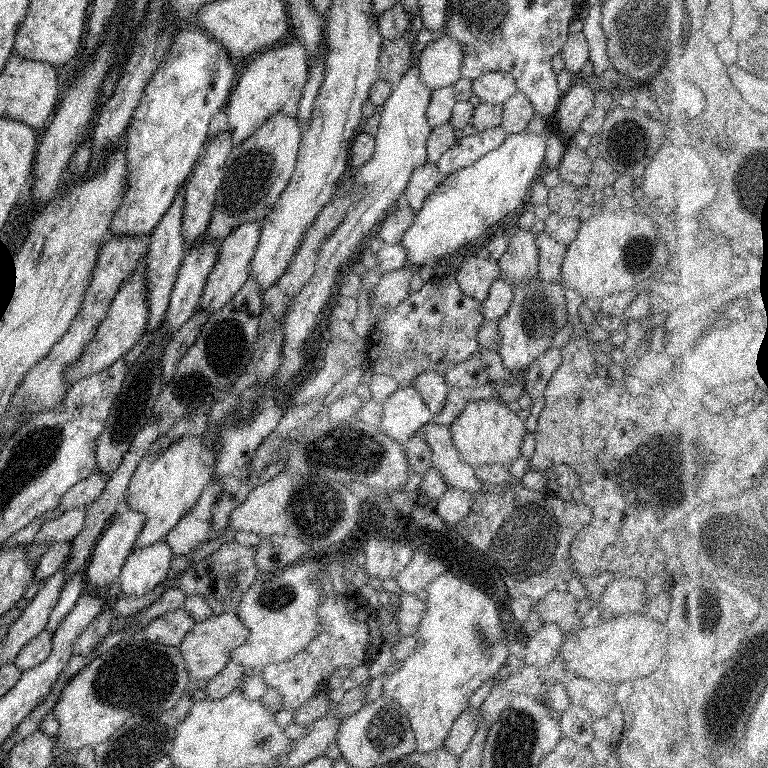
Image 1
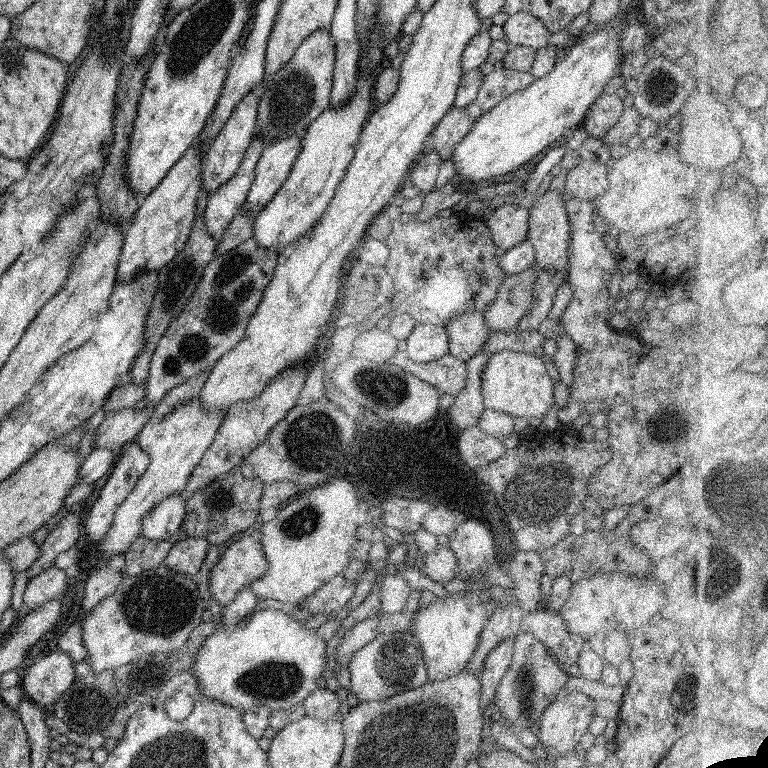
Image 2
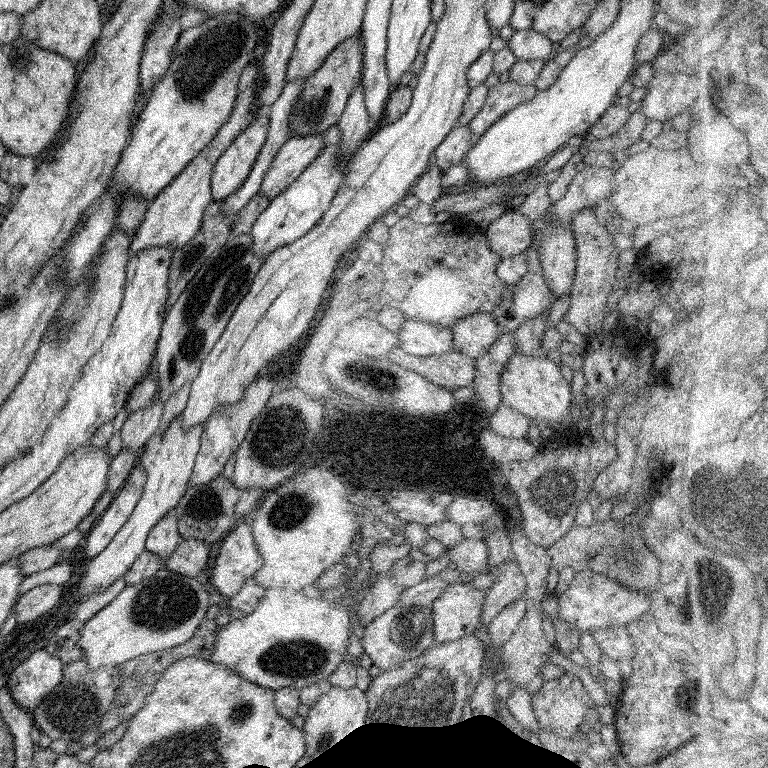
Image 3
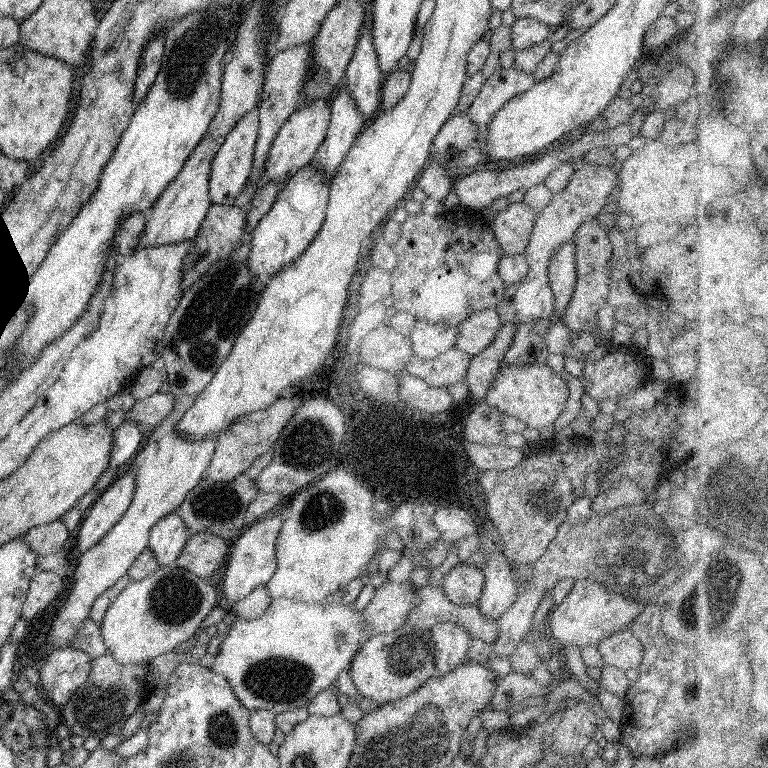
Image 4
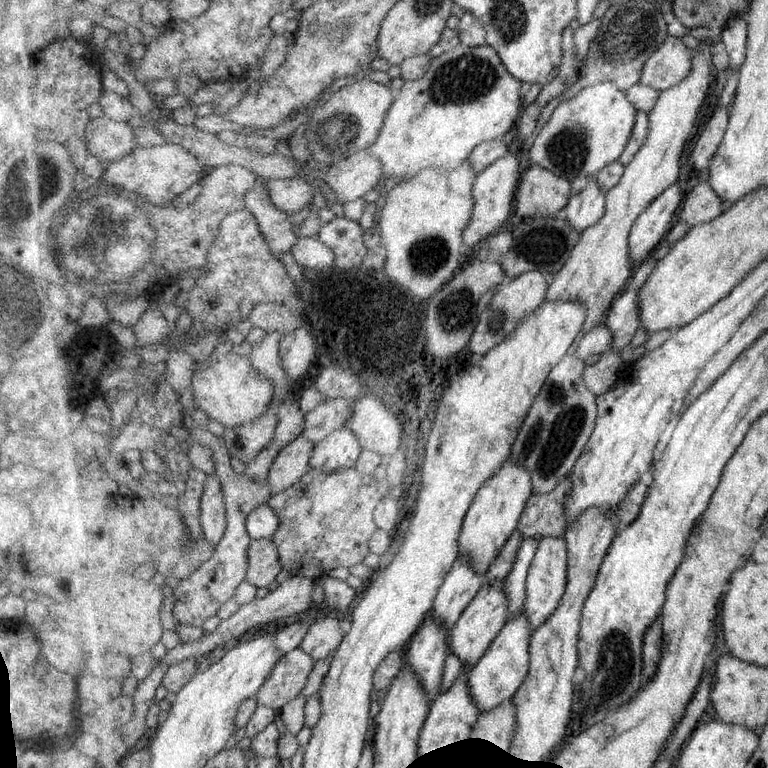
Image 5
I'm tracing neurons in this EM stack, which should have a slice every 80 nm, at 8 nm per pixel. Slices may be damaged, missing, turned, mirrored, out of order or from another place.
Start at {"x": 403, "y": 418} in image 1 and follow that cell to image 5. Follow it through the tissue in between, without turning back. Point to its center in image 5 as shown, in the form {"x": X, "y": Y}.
{"x": 340, "y": 449}

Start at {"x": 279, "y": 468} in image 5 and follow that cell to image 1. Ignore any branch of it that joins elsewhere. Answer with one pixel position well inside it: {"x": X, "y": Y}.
{"x": 433, "y": 387}

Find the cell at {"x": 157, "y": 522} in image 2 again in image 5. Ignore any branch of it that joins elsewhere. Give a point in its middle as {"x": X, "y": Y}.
{"x": 585, "y": 205}

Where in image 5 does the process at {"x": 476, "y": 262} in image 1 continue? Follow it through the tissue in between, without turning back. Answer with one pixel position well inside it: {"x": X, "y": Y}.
{"x": 263, "y": 566}

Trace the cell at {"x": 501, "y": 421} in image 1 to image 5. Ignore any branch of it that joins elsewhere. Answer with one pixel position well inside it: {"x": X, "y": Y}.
{"x": 228, "y": 391}

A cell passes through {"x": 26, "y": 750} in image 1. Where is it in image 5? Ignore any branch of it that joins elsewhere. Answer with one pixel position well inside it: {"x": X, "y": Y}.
{"x": 670, "y": 63}

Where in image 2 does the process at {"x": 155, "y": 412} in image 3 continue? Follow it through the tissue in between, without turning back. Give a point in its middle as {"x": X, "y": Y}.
{"x": 116, "y": 429}

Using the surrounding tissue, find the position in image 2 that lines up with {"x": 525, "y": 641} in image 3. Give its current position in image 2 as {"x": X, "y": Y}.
{"x": 527, "y": 665}

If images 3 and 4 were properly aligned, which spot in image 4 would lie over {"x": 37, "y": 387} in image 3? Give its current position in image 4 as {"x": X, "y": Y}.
{"x": 16, "y": 376}

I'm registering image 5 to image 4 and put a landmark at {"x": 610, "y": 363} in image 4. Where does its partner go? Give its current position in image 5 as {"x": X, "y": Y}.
{"x": 161, "y": 431}

